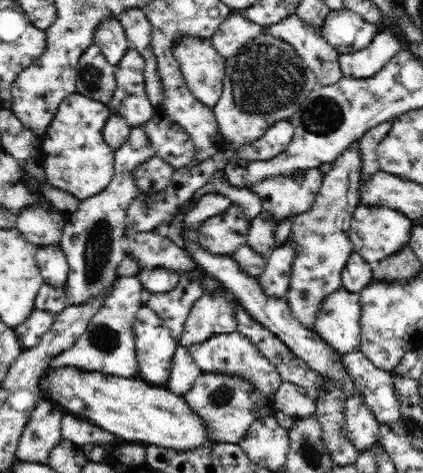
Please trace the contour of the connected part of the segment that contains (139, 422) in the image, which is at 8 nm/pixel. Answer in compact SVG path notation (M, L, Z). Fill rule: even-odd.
M77 367L46 369L40 380L44 397L71 414L82 416L126 442L157 445L177 451L190 451L205 443L215 443L208 436L204 420L195 414L184 397L165 386L152 385L141 378L83 371Z

